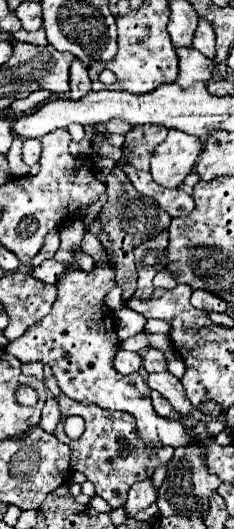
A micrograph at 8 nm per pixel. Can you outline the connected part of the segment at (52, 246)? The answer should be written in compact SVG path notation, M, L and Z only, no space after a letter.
M53 230L50 232L44 241L42 250L40 250L40 254L32 260L32 266L36 268L40 262L44 262L46 258L54 258L57 250L59 249L60 245L60 238L59 238L59 231Z

